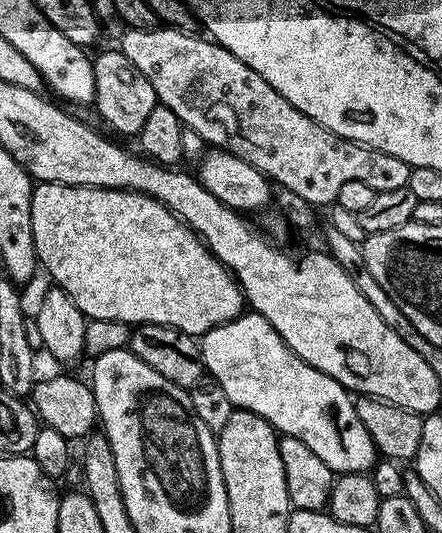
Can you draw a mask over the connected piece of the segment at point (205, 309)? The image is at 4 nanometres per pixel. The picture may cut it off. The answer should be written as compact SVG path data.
M37 183L32 189L32 205L30 218L34 222L34 246L36 247L37 261L52 275L51 283L61 288L69 296L78 310L93 320L117 320L129 326L142 324L161 324L167 328L176 328L188 336L197 338L210 331L214 326L230 322L235 316L245 311L246 301L233 273L225 268L223 262L206 247L204 241L188 227L184 221L176 217L162 202L153 196L141 192L129 192L127 188L81 188L75 184L45 184Z

